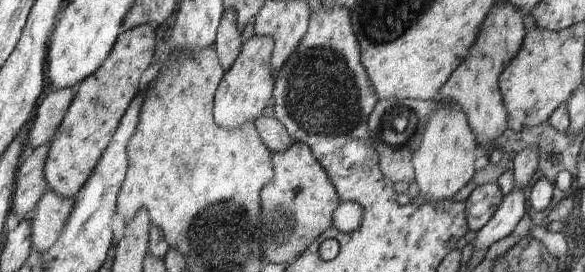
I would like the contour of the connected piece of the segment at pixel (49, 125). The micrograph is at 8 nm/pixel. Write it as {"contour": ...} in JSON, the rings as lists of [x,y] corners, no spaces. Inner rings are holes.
{"contour":[[[72,87],[54,91],[44,97],[44,101],[36,107],[36,117],[28,131],[29,147],[36,149],[53,140],[72,99],[74,99]]]}

